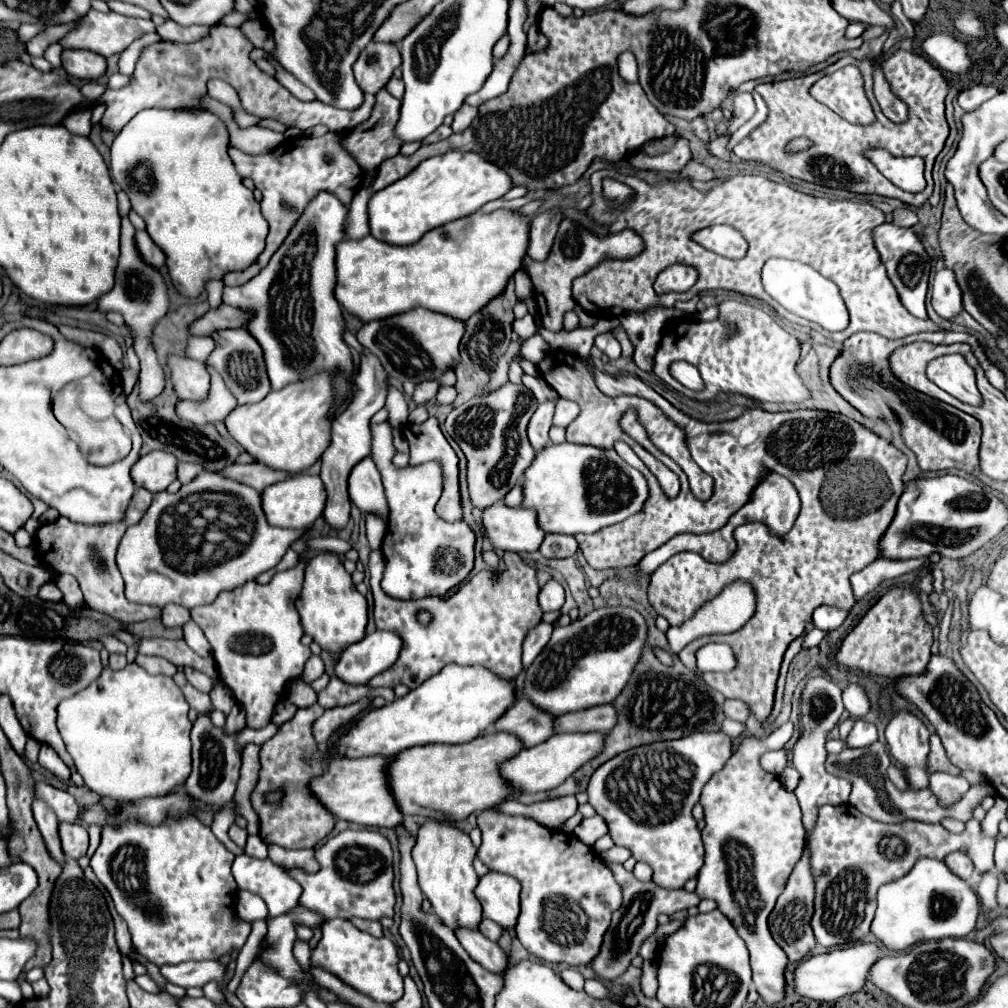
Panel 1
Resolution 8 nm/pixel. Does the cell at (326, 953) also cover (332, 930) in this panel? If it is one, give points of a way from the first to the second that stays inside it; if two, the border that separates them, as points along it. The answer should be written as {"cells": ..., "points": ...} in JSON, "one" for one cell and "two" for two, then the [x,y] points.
{"cells":"one","points":[[330,943]]}

